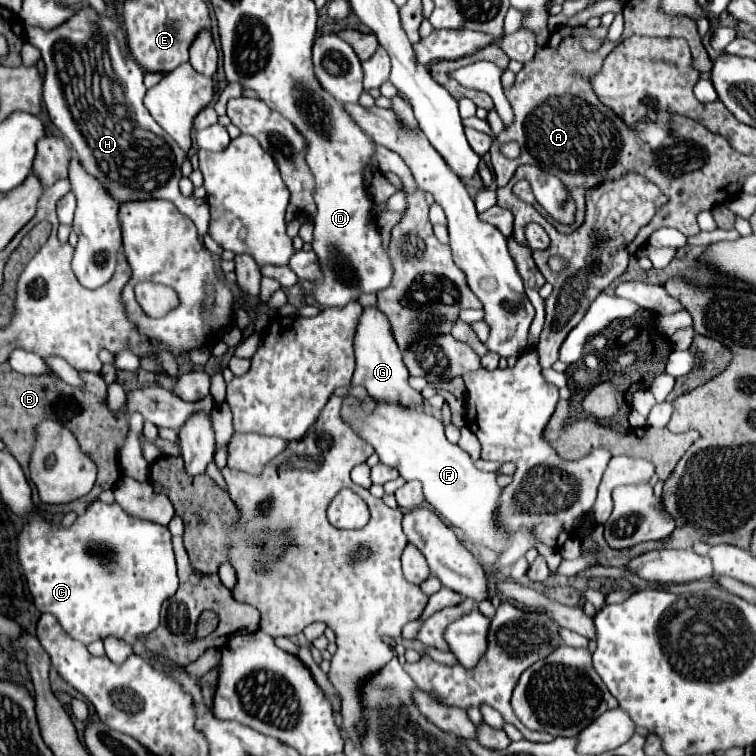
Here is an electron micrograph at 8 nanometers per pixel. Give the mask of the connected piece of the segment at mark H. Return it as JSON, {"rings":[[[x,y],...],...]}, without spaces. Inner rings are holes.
{"rings":[[[90,5],[80,7],[74,11],[74,15],[64,21],[62,25],[46,31],[40,27],[26,27],[24,29],[26,41],[32,43],[34,47],[40,49],[42,61],[46,65],[46,75],[44,75],[44,105],[48,109],[50,121],[60,129],[60,133],[70,141],[72,149],[76,151],[80,165],[84,167],[86,173],[96,177],[106,193],[116,199],[118,203],[128,203],[128,201],[148,201],[148,199],[166,199],[172,201],[178,211],[186,217],[190,217],[200,235],[208,232],[208,221],[210,221],[210,209],[205,199],[194,199],[184,197],[178,189],[178,181],[182,177],[180,167],[186,159],[186,153],[156,125],[156,121],[150,117],[146,107],[142,105],[144,97],[144,69],[132,59],[126,33],[122,25],[108,15],[100,15],[96,9]],[[78,51],[102,51],[106,55],[84,59],[78,61]]]}

